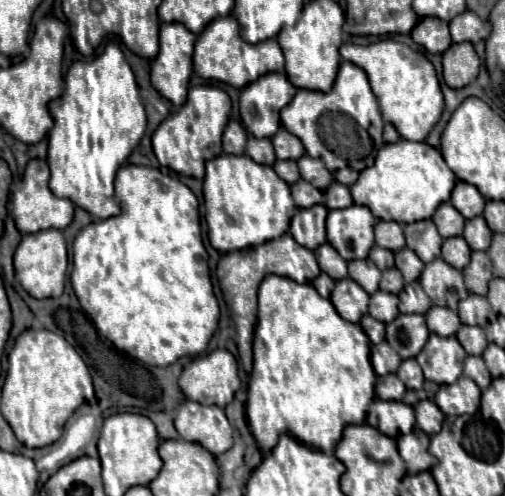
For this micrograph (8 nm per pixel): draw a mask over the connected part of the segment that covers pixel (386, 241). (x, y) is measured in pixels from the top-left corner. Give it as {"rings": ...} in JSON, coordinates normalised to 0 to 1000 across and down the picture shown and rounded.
{"rings":[[[749,446],[741,458],[741,470],[745,470],[749,498],[764,498],[772,506],[792,506],[804,494],[796,454],[784,446]]]}

